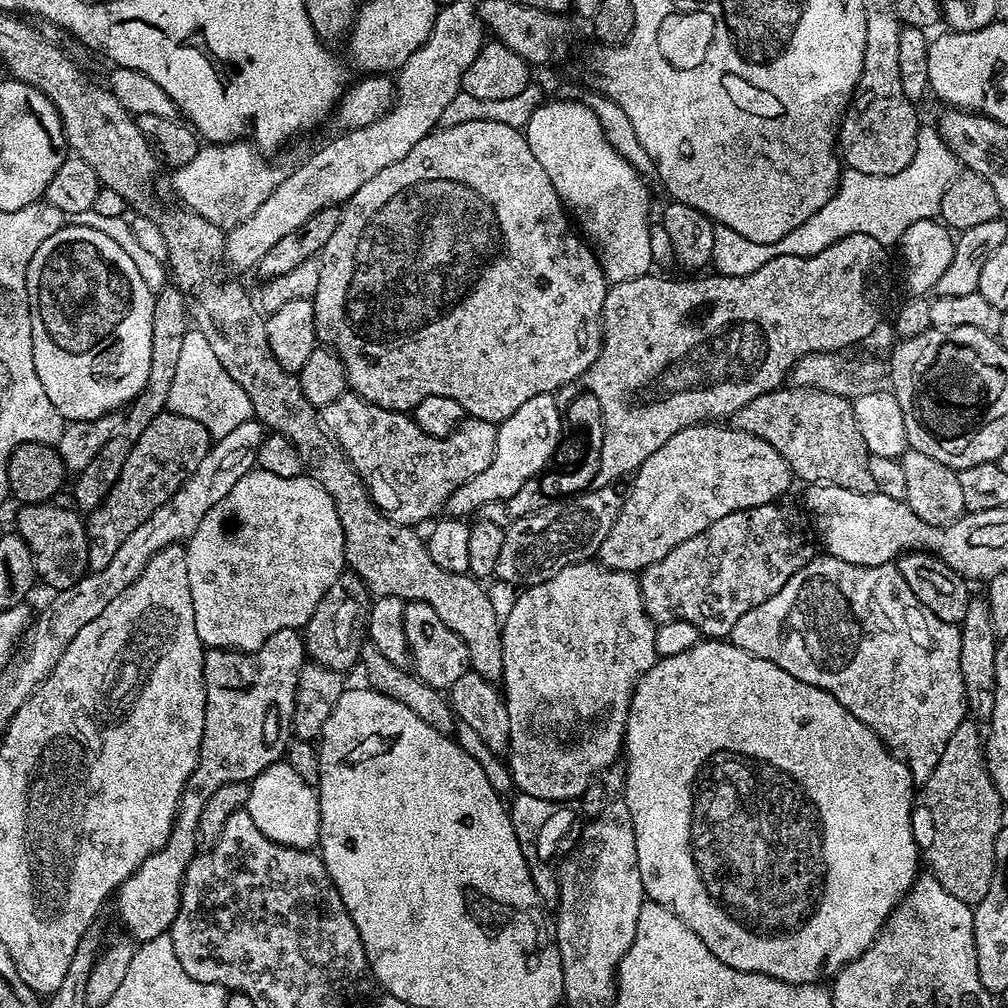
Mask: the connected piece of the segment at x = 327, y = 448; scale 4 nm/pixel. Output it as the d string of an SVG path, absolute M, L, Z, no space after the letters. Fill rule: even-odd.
M179 210L180 212L155 213L156 225L162 230L162 238L166 238L168 258L166 267L173 281L179 282L186 289L190 297L190 320L195 331L210 342L210 350L214 350L214 358L222 362L222 370L246 390L246 398L250 398L252 415L268 432L277 432L290 442L298 450L298 458L302 458L304 471L309 480L320 484L326 494L334 502L338 510L338 522L342 522L342 534L344 535L344 562L351 571L356 572L362 578L362 582L368 587L373 597L393 596L402 598L405 602L417 600L434 606L438 618L466 642L468 651L468 663L471 671L482 674L482 678L493 682L500 680L502 674L502 638L500 630L502 621L494 614L492 597L487 587L483 588L481 581L471 574L463 572L451 572L442 570L442 566L434 566L434 558L430 558L428 546L423 535L419 536L415 527L407 524L396 524L389 520L380 507L372 500L367 486L362 478L354 470L354 466L348 460L348 455L340 449L340 445L328 435L325 427L320 422L318 409L311 404L304 410L306 394L302 394L299 375L287 372L286 369L274 358L274 350L270 350L270 338L266 338L266 319L262 315L257 301L248 297L248 292L236 280L219 280L216 277L216 260L224 260L225 229L214 226L214 222L206 222L196 212Z

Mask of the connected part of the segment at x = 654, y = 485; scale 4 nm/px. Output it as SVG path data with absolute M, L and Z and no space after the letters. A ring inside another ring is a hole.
M701 422L688 428L677 427L642 462L631 477L632 485L622 496L620 513L614 522L612 532L606 534L606 542L602 542L598 553L599 563L610 570L639 574L650 567L658 558L666 558L674 546L682 546L686 538L694 534L702 534L706 526L714 526L714 522L726 518L726 514L734 514L738 510L750 510L754 506L766 506L781 499L780 496L794 483L792 468L770 446L770 442L762 442L754 434L746 434L742 430L725 426L720 422Z

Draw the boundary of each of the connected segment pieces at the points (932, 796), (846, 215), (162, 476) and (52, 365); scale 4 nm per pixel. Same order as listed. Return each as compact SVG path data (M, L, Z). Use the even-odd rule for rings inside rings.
M966 718L950 734L946 750L934 774L919 785L912 806L914 842L928 864L927 871L940 883L946 894L954 894L958 902L975 906L986 898L992 875L996 872L996 839L1005 827L1005 801L1000 799L984 759L985 737L977 721Z
M921 127L916 153L906 170L898 170L898 174L889 176L875 176L848 168L841 175L840 184L830 202L826 202L814 218L806 218L806 222L798 226L798 240L802 240L798 244L800 256L818 254L826 250L826 246L850 234L870 234L870 238L878 238L878 242L886 246L895 245L902 234L906 234L907 228L914 226L914 222L939 217L942 194L946 194L946 186L954 182L960 171L961 163L939 131L935 127Z
M165 410L161 416L154 418L150 426L134 442L134 450L126 457L122 466L122 474L118 474L118 482L106 494L106 498L93 512L87 513L88 529L88 568L100 572L109 565L110 558L118 551L118 546L138 530L146 518L183 486L185 480L206 458L213 447L213 437L209 436L202 422L194 422L194 418L186 418L177 412Z
M68 222L58 229L38 250L34 250L34 258L30 258L30 266L26 274L26 290L28 291L28 305L30 306L30 326L32 327L32 345L34 346L34 370L38 370L38 379L42 381L42 390L50 402L54 402L54 410L63 416L65 421L97 420L99 416L107 416L123 409L132 403L140 392L144 391L146 378L150 378L150 346L152 345L152 319L154 318L154 290L142 282L142 274L138 274L138 266L134 266L130 254L109 238L102 234L98 226L80 224L84 222Z

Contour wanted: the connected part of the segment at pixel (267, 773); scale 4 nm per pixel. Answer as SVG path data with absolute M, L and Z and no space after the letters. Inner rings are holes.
M277 762L266 766L266 770L262 770L262 774L258 774L251 780L248 784L246 811L250 814L250 818L254 818L254 826L258 826L258 830L262 830L262 834L266 834L266 838L270 838L282 846L312 850L319 845L320 798L317 789L304 782L302 777L294 771L294 766L290 766L287 762Z

